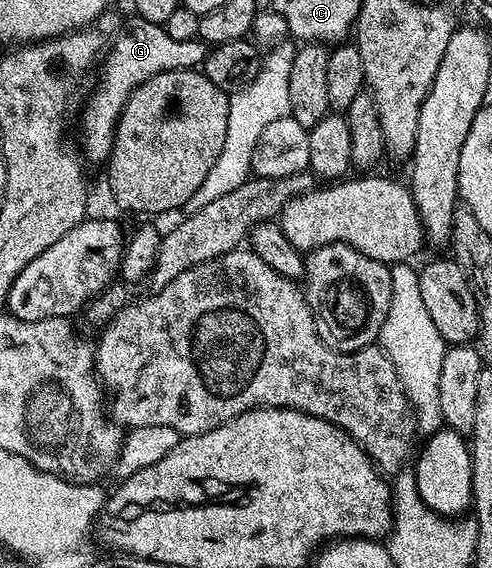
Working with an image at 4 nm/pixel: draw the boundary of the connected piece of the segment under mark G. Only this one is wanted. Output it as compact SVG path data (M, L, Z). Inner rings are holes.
M135 20L112 42L108 55L104 58L104 67L100 70L100 83L92 90L84 111L80 114L80 130L84 133L84 154L92 162L107 163L108 154L112 151L112 141L116 135L116 122L120 118L122 108L126 100L136 89L150 76L158 76L162 72L174 72L175 70L191 70L199 67L206 57L205 43L191 38L190 40L173 40L170 32L164 30L163 25L158 22L146 22Z

